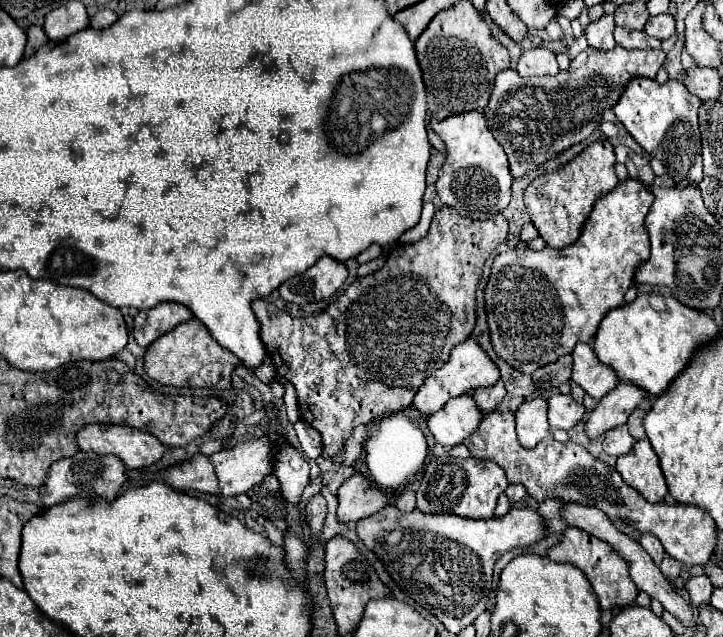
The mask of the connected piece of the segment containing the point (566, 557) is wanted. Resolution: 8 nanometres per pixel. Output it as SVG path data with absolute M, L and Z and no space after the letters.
M568 527L564 531L564 537L558 545L554 545L550 551L548 551L548 557L552 561L560 561L560 563L572 563L576 565L590 581L592 589L596 591L598 595L598 601L600 601L600 607L602 609L612 609L612 607L626 607L626 605L632 605L636 601L636 595L638 595L638 589L634 585L634 581L630 579L630 573L628 573L628 563L602 539L582 531L582 529L576 529L576 527Z

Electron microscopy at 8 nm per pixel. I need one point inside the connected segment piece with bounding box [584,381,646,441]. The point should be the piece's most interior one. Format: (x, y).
(612, 410)

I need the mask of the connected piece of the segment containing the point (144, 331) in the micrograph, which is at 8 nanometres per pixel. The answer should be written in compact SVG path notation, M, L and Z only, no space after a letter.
M160 303L148 311L140 311L134 317L134 329L132 335L140 347L148 347L152 341L156 341L160 335L174 329L178 323L184 323L192 319L190 309L178 303Z

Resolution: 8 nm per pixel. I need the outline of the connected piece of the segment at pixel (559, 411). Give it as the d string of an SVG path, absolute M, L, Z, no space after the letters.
M552 395L548 399L548 421L556 429L572 429L584 417L584 405L574 401L572 395Z

